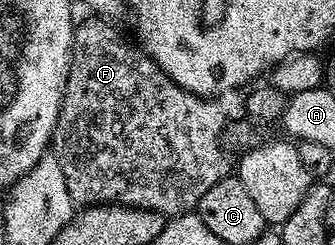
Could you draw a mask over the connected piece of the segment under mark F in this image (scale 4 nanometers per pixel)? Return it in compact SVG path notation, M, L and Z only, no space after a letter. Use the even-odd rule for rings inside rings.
M89 17L90 19L86 19L77 24L74 29L74 49L70 52L70 72L68 73L68 77L66 78L66 84L64 85L64 93L62 94L62 104L60 105L60 113L58 114L58 124L56 125L56 129L54 130L54 137L52 140L52 154L56 157L56 161L60 161L60 173L64 173L64 185L68 185L68 193L72 197L72 201L82 209L87 207L101 207L103 205L117 205L120 207L139 207L144 211L155 211L156 213L160 213L164 217L173 217L176 215L189 215L191 212L197 208L198 202L200 201L200 197L204 197L204 193L208 193L208 189L212 189L212 185L216 185L216 181L220 181L221 179L227 178L231 174L232 171L232 159L230 163L230 159L228 156L222 152L222 130L226 127L226 115L221 111L220 108L217 107L215 100L210 97L203 97L201 95L197 95L196 93L192 93L188 89L184 89L180 85L176 85L176 81L172 81L172 77L170 75L164 74L160 69L160 65L156 65L154 60L150 58L149 55L146 54L145 50L133 47L130 43L125 43L124 40L118 36L118 31L113 27L113 22L107 21L102 17Z

